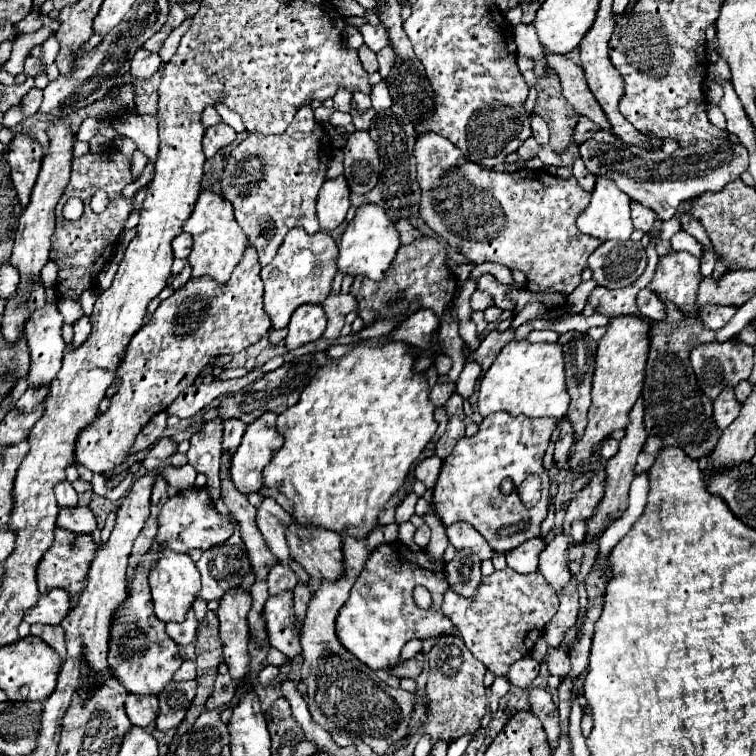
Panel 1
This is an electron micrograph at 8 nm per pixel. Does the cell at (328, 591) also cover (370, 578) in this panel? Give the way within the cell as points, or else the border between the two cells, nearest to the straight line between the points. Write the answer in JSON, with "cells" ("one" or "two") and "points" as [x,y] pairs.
{"cells":"two","points":[[372,552],[368,562],[365,564],[364,570],[351,588],[347,602],[341,608],[336,619],[336,633],[341,644],[364,664]]}

